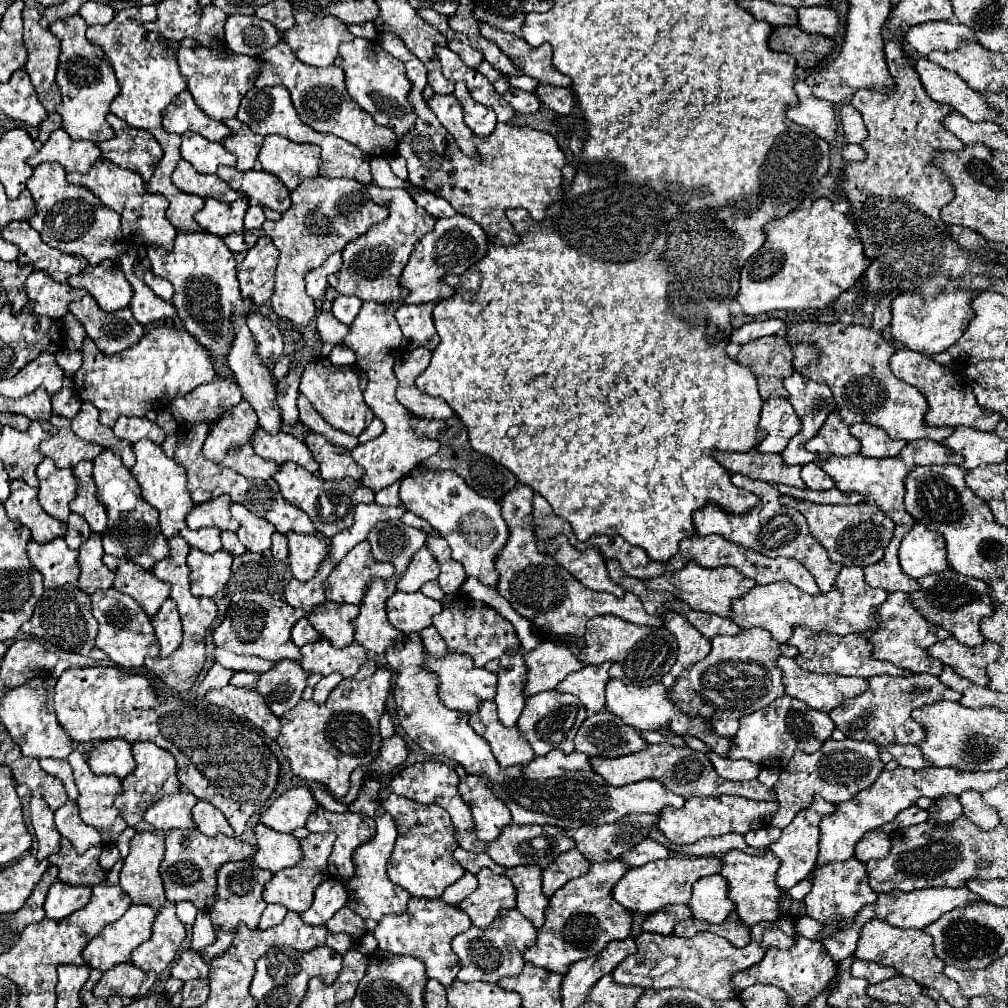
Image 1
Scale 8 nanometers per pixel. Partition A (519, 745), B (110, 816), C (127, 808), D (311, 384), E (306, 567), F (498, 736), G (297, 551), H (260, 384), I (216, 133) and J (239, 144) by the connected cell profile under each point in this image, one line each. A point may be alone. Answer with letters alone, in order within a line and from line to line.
A F
B
C
D
E G
H
I
J

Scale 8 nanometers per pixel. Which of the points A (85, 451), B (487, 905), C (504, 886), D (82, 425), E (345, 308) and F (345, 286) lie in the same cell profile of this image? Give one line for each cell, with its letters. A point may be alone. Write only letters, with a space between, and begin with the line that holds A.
A
B C
D
E
F

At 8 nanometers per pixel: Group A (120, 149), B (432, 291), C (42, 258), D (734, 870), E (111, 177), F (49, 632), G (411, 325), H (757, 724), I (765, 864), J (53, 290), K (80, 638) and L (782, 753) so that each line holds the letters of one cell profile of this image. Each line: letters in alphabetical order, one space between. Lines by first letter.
A
B
C
D I
E
F K
G
H L
J

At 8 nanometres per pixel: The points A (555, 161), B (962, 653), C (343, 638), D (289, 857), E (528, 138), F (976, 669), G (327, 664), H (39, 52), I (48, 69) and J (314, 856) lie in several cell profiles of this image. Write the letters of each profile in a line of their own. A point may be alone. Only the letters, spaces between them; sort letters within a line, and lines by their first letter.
A E
B F
C
D
G
H I
J

